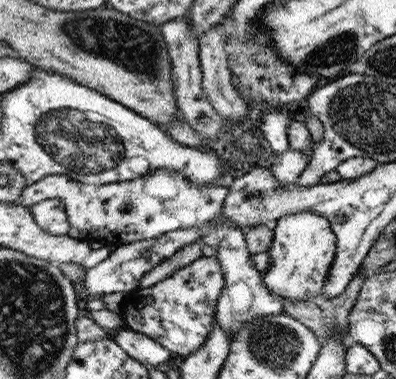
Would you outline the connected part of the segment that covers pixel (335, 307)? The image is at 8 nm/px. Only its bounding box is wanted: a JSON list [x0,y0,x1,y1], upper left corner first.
[278,265,367,344]

